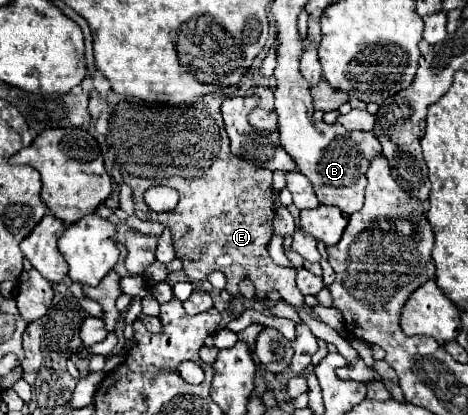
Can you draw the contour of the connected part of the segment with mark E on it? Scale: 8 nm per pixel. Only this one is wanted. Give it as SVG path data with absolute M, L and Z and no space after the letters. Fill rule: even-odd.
M223 87L203 95L199 99L183 101L181 105L147 103L147 101L141 101L135 97L117 95L113 91L109 93L109 99L115 105L113 105L113 111L109 117L107 141L115 153L115 167L119 167L123 181L133 189L135 215L143 221L159 221L161 225L171 229L175 257L183 261L183 271L191 281L203 281L211 271L221 271L227 277L227 291L237 299L243 299L237 291L237 283L245 277L251 279L253 285L257 287L259 299L265 299L271 289L277 289L281 293L283 301L287 301L289 305L293 305L297 309L299 317L303 319L303 323L309 325L311 333L317 339L323 339L325 343L335 345L335 349L339 353L343 353L343 357L347 361L357 361L357 357L359 357L357 351L335 329L331 329L329 325L323 325L321 321L311 319L309 307L303 301L303 293L297 289L295 271L289 271L289 269L275 265L273 259L269 257L267 245L273 235L273 219L275 219L273 189L271 189L273 173L263 167L251 165L247 161L239 161L239 159L235 159L235 155L231 155L227 133L223 129L221 109L219 109L225 97L227 95L225 95ZM137 185L169 185L179 193L179 203L169 213L155 213L147 207L147 203L143 199L143 191L139 193Z

